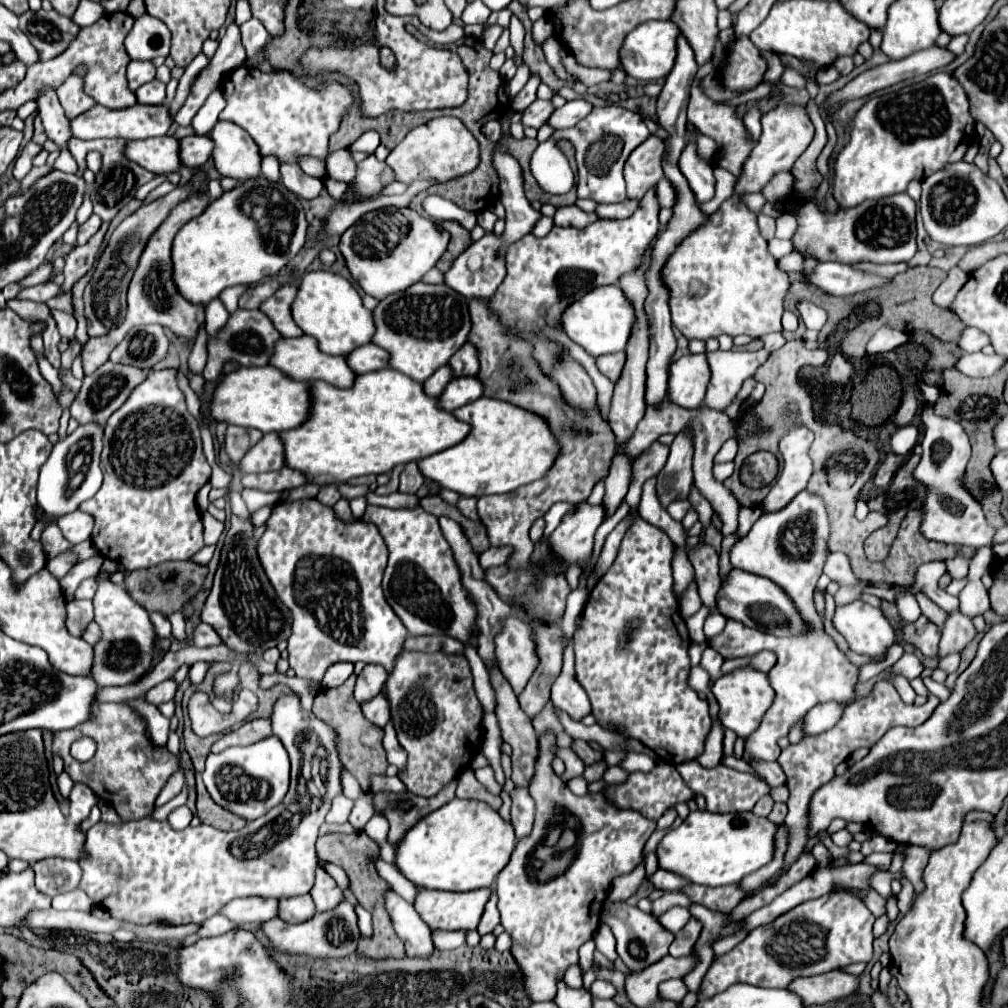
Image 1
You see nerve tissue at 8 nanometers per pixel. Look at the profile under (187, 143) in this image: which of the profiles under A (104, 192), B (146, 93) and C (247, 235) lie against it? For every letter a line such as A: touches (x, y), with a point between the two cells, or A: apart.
A: apart
B: apart
C: apart

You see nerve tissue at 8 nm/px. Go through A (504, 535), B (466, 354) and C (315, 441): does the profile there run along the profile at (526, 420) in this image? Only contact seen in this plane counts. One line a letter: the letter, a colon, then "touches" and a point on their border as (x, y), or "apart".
A: touches (550, 431)
B: apart
C: touches (451, 445)

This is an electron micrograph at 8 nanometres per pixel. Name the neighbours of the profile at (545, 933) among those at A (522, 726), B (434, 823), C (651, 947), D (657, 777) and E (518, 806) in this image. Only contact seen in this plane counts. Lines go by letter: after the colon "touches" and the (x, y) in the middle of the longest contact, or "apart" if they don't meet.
A: touches (536, 762)
B: touches (506, 862)
C: touches (601, 910)
D: touches (627, 808)
E: touches (534, 815)

